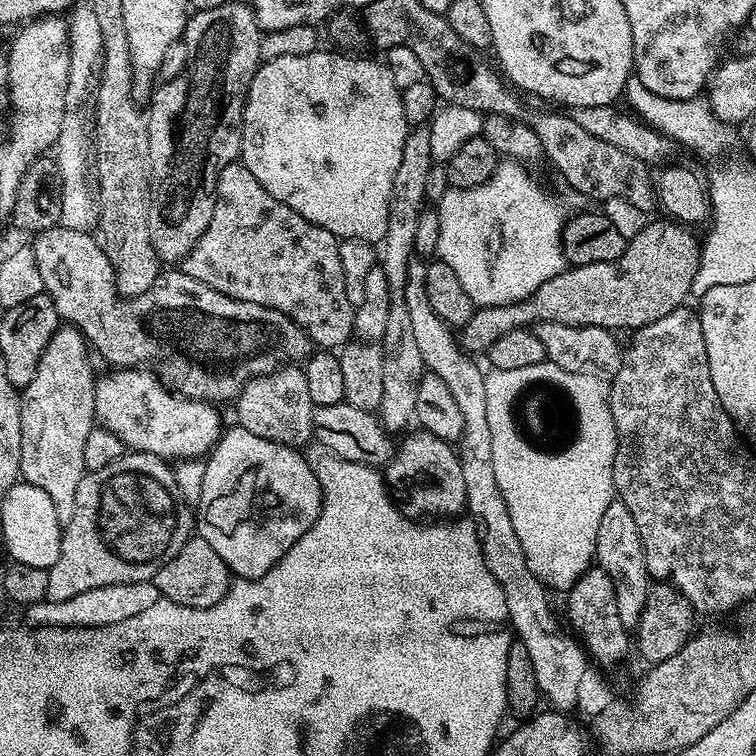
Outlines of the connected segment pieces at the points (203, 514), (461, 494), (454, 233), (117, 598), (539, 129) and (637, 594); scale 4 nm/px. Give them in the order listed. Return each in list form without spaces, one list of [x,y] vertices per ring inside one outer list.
[[[239,426],[225,431],[213,445],[206,457],[202,494],[194,512],[194,524],[198,534],[217,552],[218,558],[226,562],[229,573],[242,580],[257,580],[270,566],[274,566],[314,526],[322,510],[322,486],[316,477],[313,461],[303,456],[299,447],[291,444],[270,442],[250,434],[250,430]]]
[[[415,430],[416,432],[409,431],[404,441],[399,441],[398,447],[393,451],[391,460],[388,461],[386,467],[383,469],[382,475],[386,481],[387,487],[391,489],[390,495],[398,505],[401,512],[409,518],[456,518],[465,511],[468,499],[466,498],[466,478],[462,478],[462,466],[460,465],[460,458],[457,449],[451,443],[442,438],[438,438],[434,434],[425,432],[423,430]]]
[[[505,159],[503,162],[497,163],[494,174],[489,180],[482,182],[482,186],[474,186],[473,188],[454,188],[449,186],[442,194],[440,201],[438,201],[440,233],[438,234],[436,256],[454,270],[455,275],[458,277],[458,282],[462,284],[462,288],[466,290],[476,306],[513,304],[514,302],[518,302],[522,298],[534,294],[534,290],[538,290],[538,286],[542,286],[542,282],[550,282],[550,278],[554,278],[559,272],[563,272],[566,267],[564,242],[562,239],[562,233],[566,223],[564,208],[526,169],[528,168],[523,163],[513,159]]]
[[[150,580],[114,586],[98,586],[94,590],[86,590],[86,594],[66,598],[66,602],[54,602],[47,599],[41,604],[27,605],[27,623],[32,626],[58,626],[59,628],[110,626],[114,622],[126,622],[126,618],[134,618],[137,614],[142,614],[142,610],[154,606],[154,602],[160,599],[162,597],[158,586]]]
[[[560,110],[552,111],[556,112],[538,113],[531,118],[530,125],[538,136],[547,162],[549,160],[560,171],[561,178],[574,191],[597,202],[626,198],[626,202],[638,206],[638,210],[645,214],[657,211],[656,186],[649,165],[634,158],[634,154],[626,154],[626,150],[618,150],[618,146],[610,146],[610,142],[602,142],[602,138],[594,138],[594,134],[586,134],[586,130],[574,122],[572,115]]]
[[[613,498],[610,506],[606,506],[606,514],[602,514],[602,522],[598,522],[594,560],[598,567],[606,570],[606,574],[610,574],[610,582],[614,582],[614,594],[618,598],[618,614],[624,627],[629,630],[635,629],[646,606],[650,577],[646,570],[646,554],[642,550],[638,526],[634,523],[634,518],[630,518],[630,510],[626,510],[626,506],[618,498]]]

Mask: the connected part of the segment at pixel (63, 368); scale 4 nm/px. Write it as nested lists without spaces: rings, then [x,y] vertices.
[[[71,326],[57,328],[46,350],[42,350],[42,358],[38,362],[38,370],[34,370],[34,378],[30,378],[20,397],[22,426],[20,475],[23,483],[38,486],[38,490],[46,490],[46,494],[50,494],[50,502],[54,502],[54,510],[58,510],[61,525],[68,524],[74,514],[74,494],[78,490],[78,482],[86,471],[82,462],[84,443],[96,420],[94,390],[97,377],[92,376],[92,360],[88,357],[88,352],[90,353],[90,345],[78,328]]]

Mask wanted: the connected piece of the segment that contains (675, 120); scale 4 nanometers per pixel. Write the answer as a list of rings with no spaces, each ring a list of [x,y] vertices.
[[[635,74],[628,76],[625,88],[625,101],[634,108],[637,117],[649,127],[670,137],[677,145],[686,145],[706,154],[714,154],[728,147],[734,136],[733,129],[713,114],[711,103],[703,97],[684,100],[664,99],[660,95],[647,90],[642,80]]]

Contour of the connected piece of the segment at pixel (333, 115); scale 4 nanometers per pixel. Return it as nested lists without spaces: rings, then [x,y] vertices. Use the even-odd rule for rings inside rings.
[[[317,50],[310,54],[265,60],[256,69],[248,87],[248,97],[244,100],[244,124],[240,128],[239,159],[246,166],[246,170],[250,170],[250,174],[254,174],[258,182],[262,182],[262,186],[271,196],[278,198],[278,202],[290,206],[290,210],[302,214],[302,218],[330,230],[330,234],[334,234],[340,240],[380,242],[386,234],[386,222],[390,210],[390,190],[394,190],[394,173],[398,170],[398,162],[402,162],[400,140],[406,140],[409,133],[400,132],[400,128],[392,128],[392,124],[396,124],[392,116],[396,116],[396,100],[401,92],[392,92],[395,84],[388,84],[388,76],[372,76],[372,58],[359,60],[356,57],[359,55],[356,54],[345,54],[340,50],[324,51]],[[360,120],[364,120],[368,128],[360,128]],[[392,132],[396,132],[396,140],[388,144],[388,136],[392,136]]]

